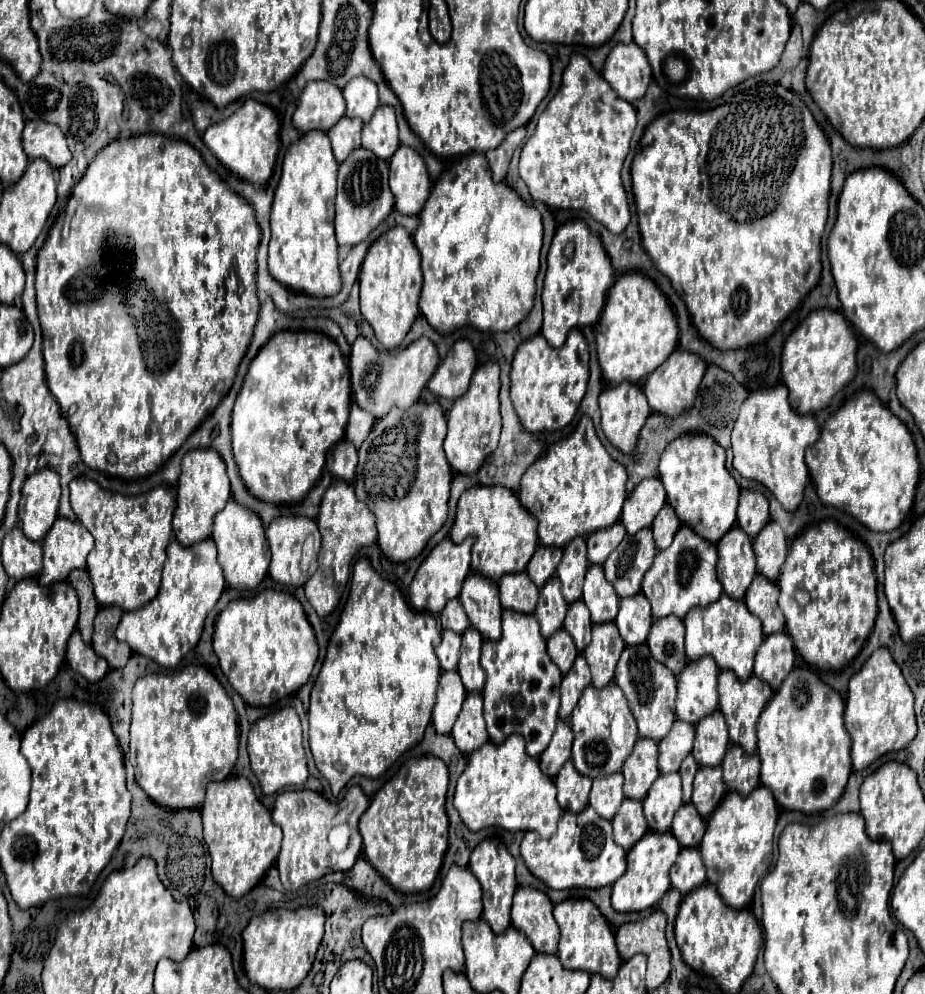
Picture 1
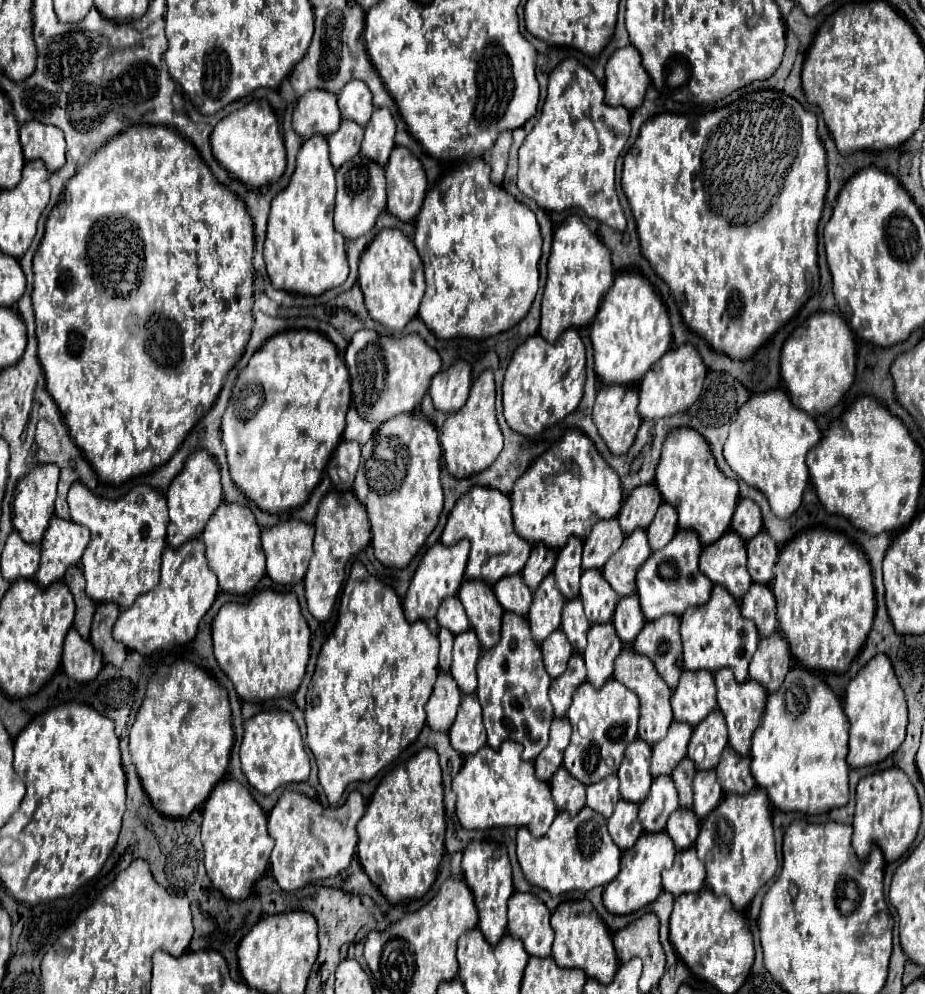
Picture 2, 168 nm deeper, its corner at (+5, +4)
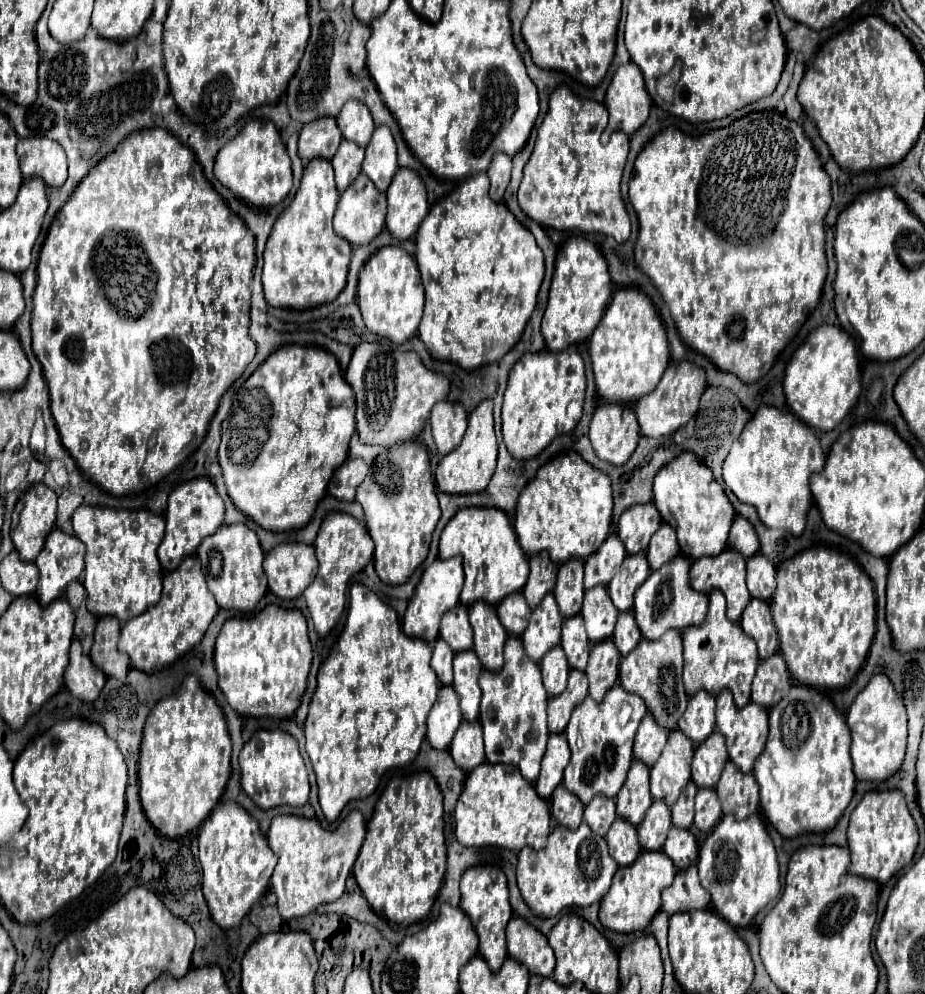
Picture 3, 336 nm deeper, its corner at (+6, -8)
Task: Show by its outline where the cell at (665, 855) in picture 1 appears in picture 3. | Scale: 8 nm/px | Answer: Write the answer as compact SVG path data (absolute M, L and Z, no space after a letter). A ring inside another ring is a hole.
M644 850L632 866L618 868L618 872L614 874L614 882L606 892L606 896L602 898L602 906L598 912L602 926L620 934L644 930L654 918L654 914L660 910L660 892L666 886L670 886L674 874L676 874L674 864L670 862L670 858L666 858L666 854L662 854L662 850L658 852Z

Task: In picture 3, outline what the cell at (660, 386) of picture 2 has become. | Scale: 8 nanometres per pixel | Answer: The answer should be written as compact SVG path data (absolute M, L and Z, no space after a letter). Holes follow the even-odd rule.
M686 360L678 362L678 364L670 364L666 368L660 384L656 386L656 390L642 396L636 404L636 416L638 416L642 436L660 438L660 436L668 436L668 434L676 432L678 428L686 426L686 422L696 414L698 402L700 402L700 396L704 394L704 390L706 390L706 376L700 366L686 362Z

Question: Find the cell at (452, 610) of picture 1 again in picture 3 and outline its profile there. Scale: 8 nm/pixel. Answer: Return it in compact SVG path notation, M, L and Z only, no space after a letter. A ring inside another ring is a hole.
M458 604L454 610L442 616L440 638L446 640L454 652L472 648L472 626L468 622L468 608L464 604Z

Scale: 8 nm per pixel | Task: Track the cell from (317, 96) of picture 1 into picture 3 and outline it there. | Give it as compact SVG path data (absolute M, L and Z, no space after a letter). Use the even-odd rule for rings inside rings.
M320 118L302 128L298 140L298 154L304 162L314 158L330 160L342 142L342 134L334 118Z

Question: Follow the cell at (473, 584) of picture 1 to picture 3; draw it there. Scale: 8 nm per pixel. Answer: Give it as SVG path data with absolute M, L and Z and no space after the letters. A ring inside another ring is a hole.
M474 602L468 612L474 630L474 652L486 670L498 672L504 666L504 642L508 632L498 622L494 606L486 602Z

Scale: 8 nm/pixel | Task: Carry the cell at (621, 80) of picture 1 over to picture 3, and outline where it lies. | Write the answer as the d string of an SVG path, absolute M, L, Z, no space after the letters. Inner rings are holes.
M634 62L620 66L610 82L608 92L606 92L606 110L610 114L610 122L608 122L610 130L622 130L624 134L632 136L648 120L650 106L652 106L652 98L644 88L644 76L638 70L638 66Z

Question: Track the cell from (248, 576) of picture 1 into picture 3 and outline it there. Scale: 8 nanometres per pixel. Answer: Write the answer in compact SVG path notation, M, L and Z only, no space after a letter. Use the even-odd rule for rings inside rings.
M246 524L222 526L216 534L206 538L202 546L198 546L198 558L208 582L208 590L212 592L220 608L252 612L268 590L268 580L262 568L264 550L258 542L256 532Z

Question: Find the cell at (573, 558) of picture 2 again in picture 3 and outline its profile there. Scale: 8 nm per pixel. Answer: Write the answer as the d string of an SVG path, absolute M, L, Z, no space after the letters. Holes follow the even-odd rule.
M568 560L558 570L554 598L556 598L558 608L560 608L560 614L564 618L570 618L574 614L580 614L582 598L584 598L582 572L584 572L584 566L582 566L580 560Z

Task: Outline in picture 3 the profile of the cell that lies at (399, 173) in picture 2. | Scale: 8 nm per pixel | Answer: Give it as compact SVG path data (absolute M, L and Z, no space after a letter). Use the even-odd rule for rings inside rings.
M400 168L388 188L386 228L398 240L416 236L420 222L428 214L426 186L410 168Z

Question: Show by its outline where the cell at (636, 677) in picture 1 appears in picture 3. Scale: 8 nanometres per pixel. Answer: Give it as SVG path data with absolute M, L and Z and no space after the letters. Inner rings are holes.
M646 714L636 736L634 736L632 756L636 760L644 762L648 768L652 768L654 762L658 760L658 756L662 754L662 748L666 744L666 736L668 736L668 732L656 724L654 716Z

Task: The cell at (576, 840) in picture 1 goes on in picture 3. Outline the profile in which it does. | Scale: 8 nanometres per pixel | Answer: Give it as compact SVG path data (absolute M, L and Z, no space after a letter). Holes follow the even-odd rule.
M586 822L578 826L576 832L556 826L548 836L548 846L540 852L524 848L518 854L518 888L524 902L540 918L552 918L560 914L566 906L590 906L600 902L612 884L612 876L618 864L608 854L606 840L590 830Z

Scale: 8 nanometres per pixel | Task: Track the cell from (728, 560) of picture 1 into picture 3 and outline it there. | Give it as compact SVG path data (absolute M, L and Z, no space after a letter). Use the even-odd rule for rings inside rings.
M724 550L714 558L694 560L690 566L690 586L696 592L708 594L710 590L722 590L728 602L728 618L738 622L750 592L746 588L746 558L736 550Z

